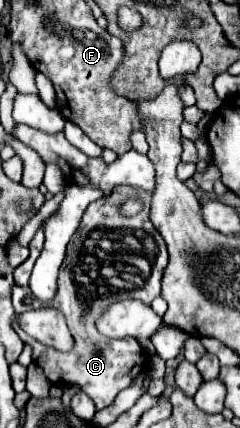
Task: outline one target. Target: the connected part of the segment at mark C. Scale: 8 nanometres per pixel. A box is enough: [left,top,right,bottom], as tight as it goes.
[16,187,168,409]

